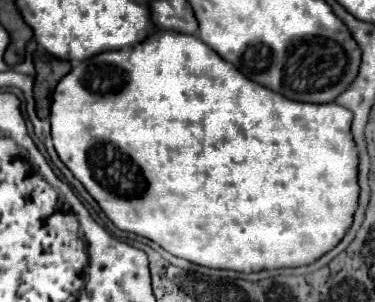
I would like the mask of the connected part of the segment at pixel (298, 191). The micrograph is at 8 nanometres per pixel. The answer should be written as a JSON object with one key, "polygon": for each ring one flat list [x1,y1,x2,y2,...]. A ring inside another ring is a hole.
{"polygon":[[156,29,152,35,136,45,128,45,118,51,104,51,76,63,70,73,58,81,52,95,50,111,52,141,56,141,54,149,58,151,58,157,96,199,108,219,118,229,142,235,176,257,206,267,234,269,242,273,298,267,312,263,314,259,333,249,344,237,346,229,352,225,358,203,358,155,350,133,352,113,338,103,292,101,272,89,262,87,260,83,250,81,248,77,240,75,240,71,232,63,216,55,216,51,212,51,196,35]]}

